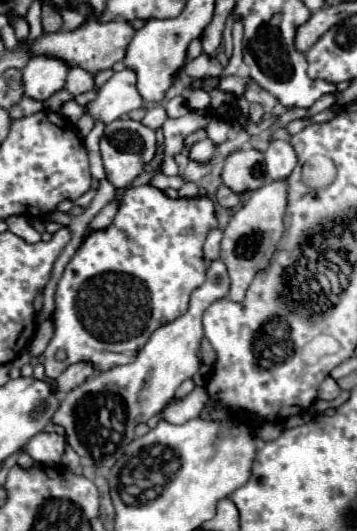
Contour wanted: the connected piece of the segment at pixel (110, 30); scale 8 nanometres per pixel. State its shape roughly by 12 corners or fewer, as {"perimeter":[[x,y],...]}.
{"perimeter":[[96,20],[42,34],[32,54],[62,58],[90,74],[126,58],[136,30]]}

